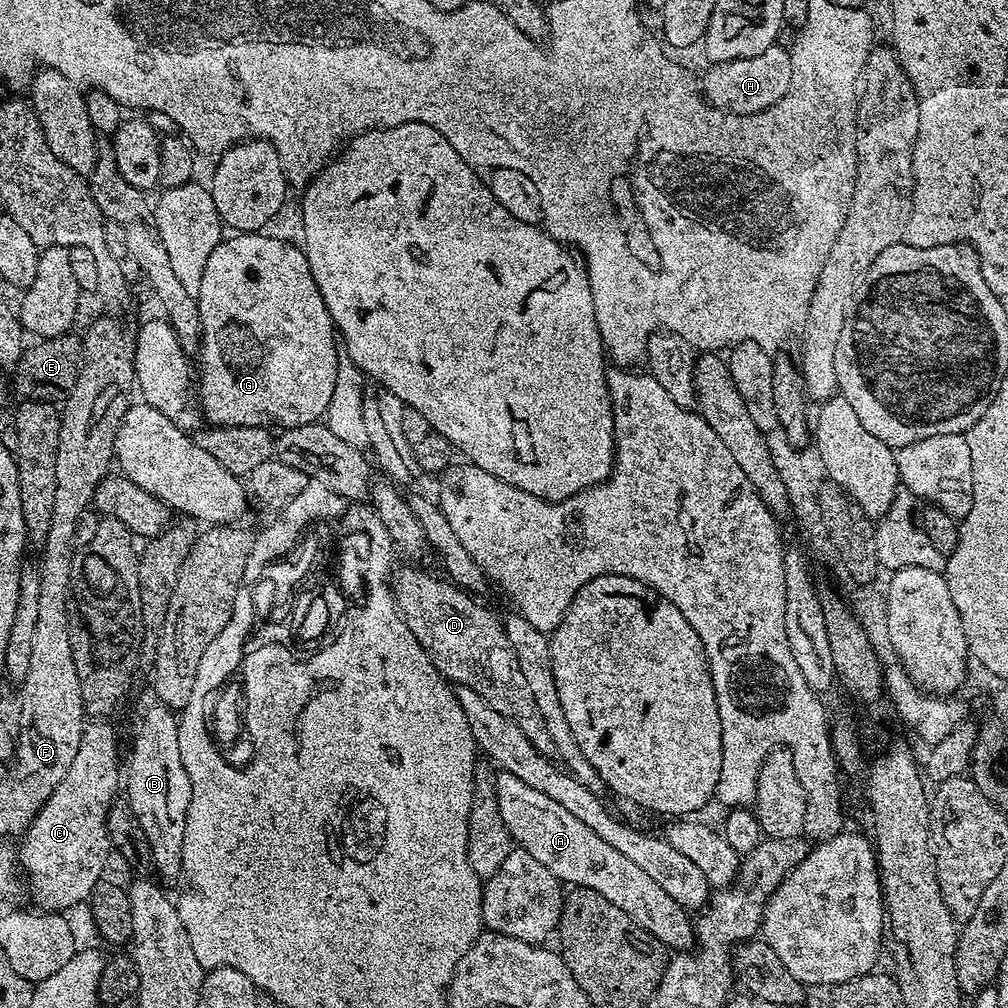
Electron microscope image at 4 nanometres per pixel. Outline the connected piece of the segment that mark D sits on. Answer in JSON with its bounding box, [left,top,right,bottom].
[390,568,556,758]

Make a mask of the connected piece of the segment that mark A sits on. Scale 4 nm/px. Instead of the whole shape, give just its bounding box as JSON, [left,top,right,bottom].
[494,771,695,952]

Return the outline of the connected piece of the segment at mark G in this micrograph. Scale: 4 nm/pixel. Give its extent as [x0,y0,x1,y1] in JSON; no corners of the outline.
[195,232,338,429]

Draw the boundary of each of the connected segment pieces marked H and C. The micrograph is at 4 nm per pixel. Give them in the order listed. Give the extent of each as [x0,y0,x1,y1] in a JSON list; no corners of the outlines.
[[700,44,791,115],[18,722,122,910]]

